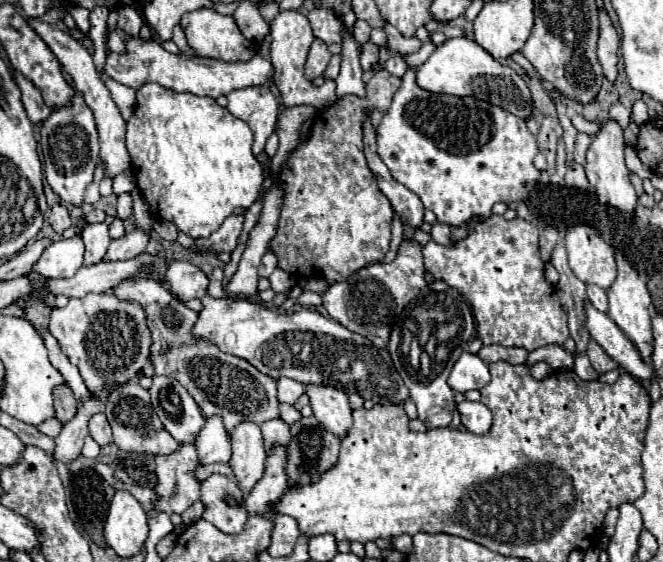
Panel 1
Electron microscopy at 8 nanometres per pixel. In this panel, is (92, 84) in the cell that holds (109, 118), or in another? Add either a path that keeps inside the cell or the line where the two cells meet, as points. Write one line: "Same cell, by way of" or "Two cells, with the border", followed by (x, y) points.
Same cell, by way of (105, 114), (103, 97)

